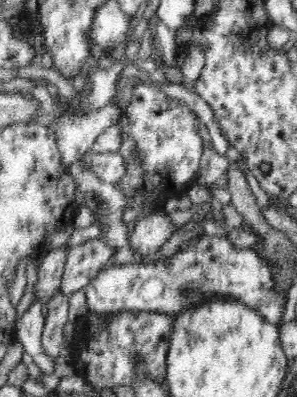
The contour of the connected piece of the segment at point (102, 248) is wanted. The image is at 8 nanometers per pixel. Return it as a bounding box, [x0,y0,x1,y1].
[60,239,115,296]

